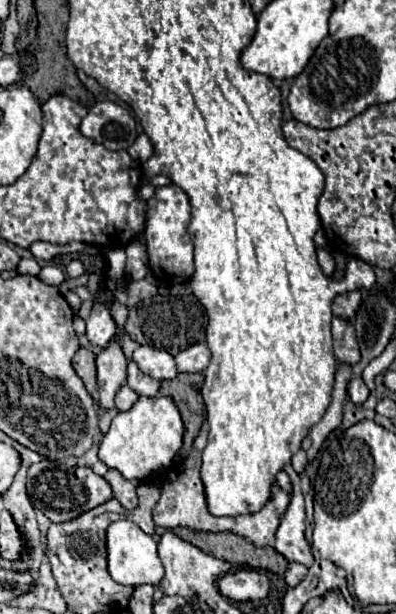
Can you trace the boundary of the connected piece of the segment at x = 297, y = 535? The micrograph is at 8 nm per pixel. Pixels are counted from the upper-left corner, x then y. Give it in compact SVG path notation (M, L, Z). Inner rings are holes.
M291 464L284 468L290 477L293 486L291 504L277 528L275 534L275 550L285 556L289 562L299 562L311 566L313 554L311 546L305 540L305 502L301 491L300 476L294 471Z

